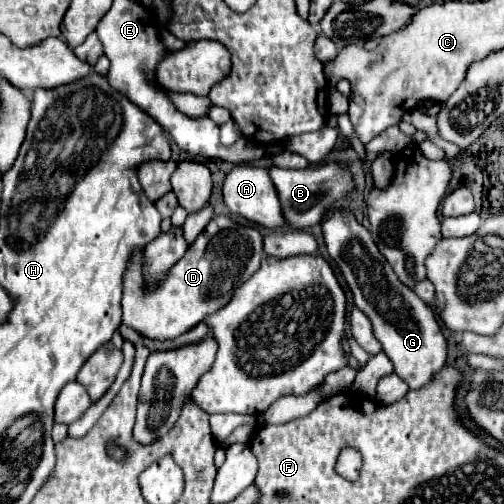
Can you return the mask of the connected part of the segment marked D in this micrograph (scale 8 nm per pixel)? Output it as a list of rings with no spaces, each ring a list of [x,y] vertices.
[[[218,215],[188,247],[188,253],[172,267],[172,273],[168,273],[164,283],[158,289],[144,293],[140,251],[134,255],[134,261],[124,277],[122,323],[150,339],[176,339],[182,333],[190,331],[194,325],[202,323],[214,311],[222,309],[232,299],[234,291],[256,273],[262,255],[262,235],[256,227],[238,225],[230,217]]]

